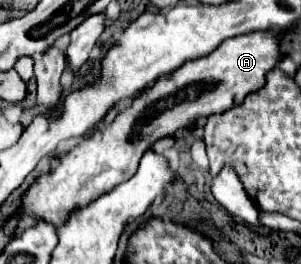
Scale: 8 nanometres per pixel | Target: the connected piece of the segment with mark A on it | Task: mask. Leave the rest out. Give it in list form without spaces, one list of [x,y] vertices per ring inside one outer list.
[[[255,31],[227,39],[207,57],[187,61],[173,77],[161,77],[149,89],[141,91],[133,105],[119,113],[107,129],[97,131],[89,141],[65,153],[59,165],[49,175],[37,179],[23,195],[19,213],[35,213],[45,221],[63,225],[77,205],[87,205],[101,193],[133,177],[143,151],[151,149],[157,139],[189,127],[203,115],[225,113],[233,105],[239,105],[249,93],[261,89],[267,73],[273,71],[281,59],[281,41],[277,33]]]

